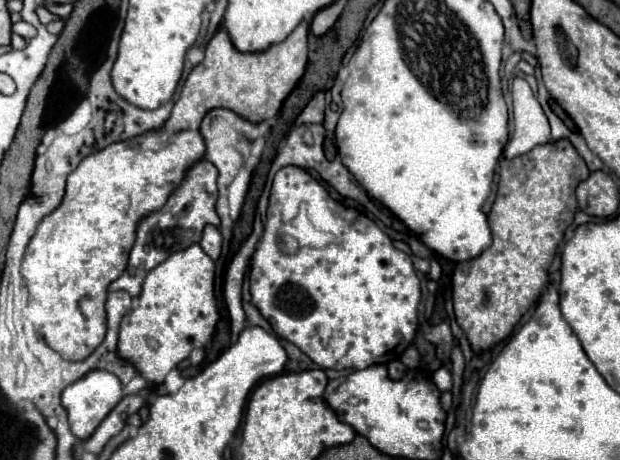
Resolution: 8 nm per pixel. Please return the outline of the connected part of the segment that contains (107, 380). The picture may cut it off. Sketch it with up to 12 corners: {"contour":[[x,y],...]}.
{"contour":[[90,370],[66,386],[62,406],[78,440],[122,400],[108,370]]}

